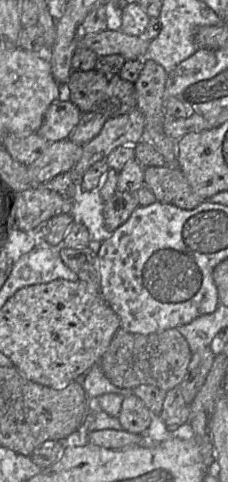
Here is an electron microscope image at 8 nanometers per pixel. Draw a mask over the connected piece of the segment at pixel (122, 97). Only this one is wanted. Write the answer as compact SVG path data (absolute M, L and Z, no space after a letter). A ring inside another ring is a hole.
M95 69L72 71L63 87L63 96L76 105L82 113L95 112L106 118L115 118L131 112L137 106L134 83L122 79L118 74L106 74Z

